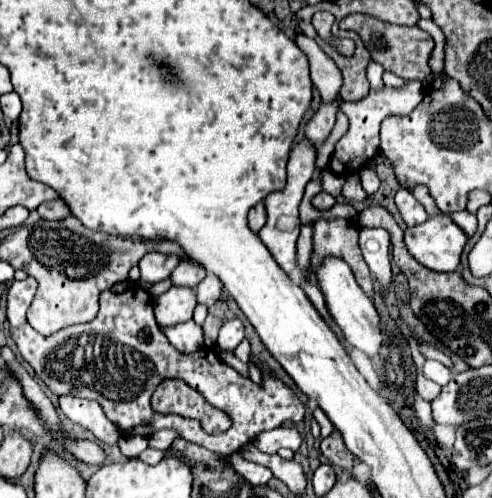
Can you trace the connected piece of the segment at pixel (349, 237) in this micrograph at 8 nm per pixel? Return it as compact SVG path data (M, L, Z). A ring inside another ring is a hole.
M338 217L318 219L314 223L310 277L314 277L314 265L318 265L322 257L342 257L350 265L358 285L374 299L374 281L358 245L358 227L352 221Z

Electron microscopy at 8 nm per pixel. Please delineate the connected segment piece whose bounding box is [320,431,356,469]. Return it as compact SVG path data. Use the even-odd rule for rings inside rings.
M332 431L326 439L322 439L320 451L324 457L328 457L332 465L338 465L342 469L352 469L356 463L356 457L346 449L342 435L338 431Z

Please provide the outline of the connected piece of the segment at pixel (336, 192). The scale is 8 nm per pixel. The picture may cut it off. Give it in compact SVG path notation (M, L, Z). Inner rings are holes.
M328 167L322 169L322 181L324 181L324 191L334 195L334 197L340 197L342 195L342 185L344 185L344 177L332 173Z

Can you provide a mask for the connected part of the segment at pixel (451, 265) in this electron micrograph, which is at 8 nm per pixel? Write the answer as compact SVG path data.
M448 215L428 217L422 225L404 231L408 253L432 271L454 271L466 241L464 231Z

